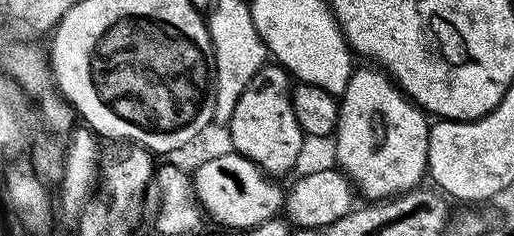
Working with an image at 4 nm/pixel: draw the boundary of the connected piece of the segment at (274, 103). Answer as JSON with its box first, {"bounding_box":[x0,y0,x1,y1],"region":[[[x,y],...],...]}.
{"bounding_box":[229,65,302,177],"region":[[[265,65],[240,94],[229,123],[233,150],[271,177],[290,175],[299,156],[302,130],[292,105],[292,76],[284,67]]]}

